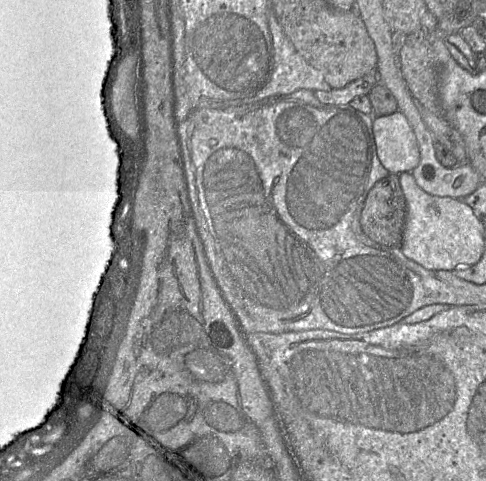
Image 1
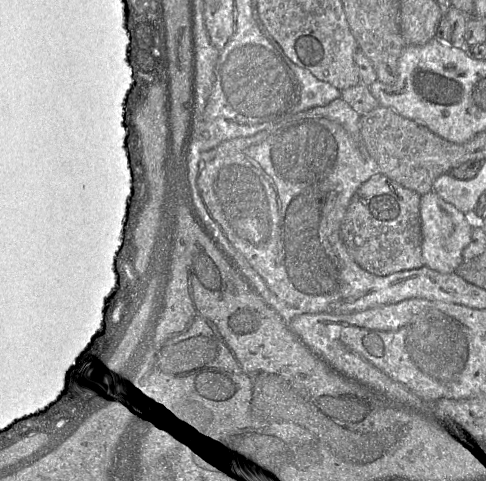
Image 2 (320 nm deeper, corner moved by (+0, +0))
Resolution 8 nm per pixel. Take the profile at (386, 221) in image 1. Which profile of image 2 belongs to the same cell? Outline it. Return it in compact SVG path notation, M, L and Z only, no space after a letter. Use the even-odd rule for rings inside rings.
M378 173L362 183L345 213L341 231L355 262L379 276L424 266L420 217L421 195Z

